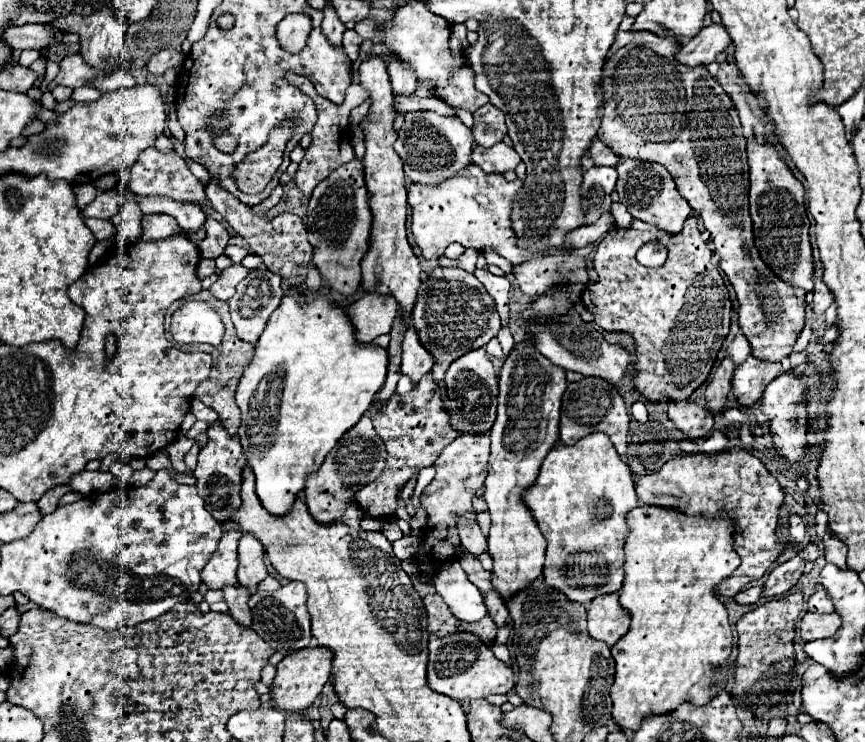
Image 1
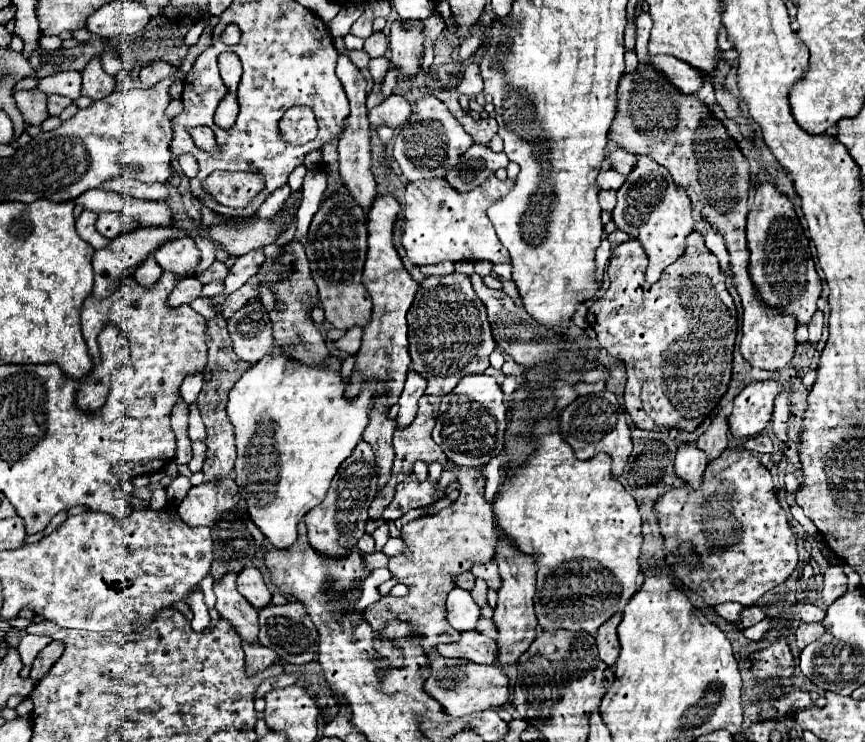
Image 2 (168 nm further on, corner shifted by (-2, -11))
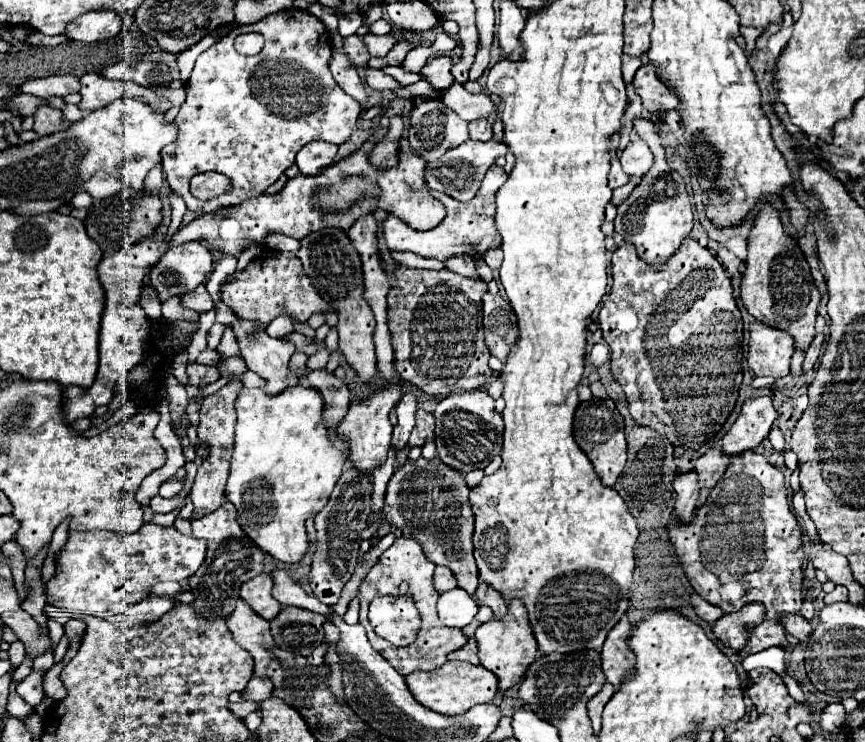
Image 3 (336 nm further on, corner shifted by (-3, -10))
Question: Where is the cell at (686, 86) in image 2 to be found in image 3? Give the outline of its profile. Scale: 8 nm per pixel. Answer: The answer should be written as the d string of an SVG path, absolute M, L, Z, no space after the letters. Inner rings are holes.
M653 64L641 66L633 80L635 92L639 94L645 110L659 120L665 120L667 112L675 110L679 106L677 96L657 78Z

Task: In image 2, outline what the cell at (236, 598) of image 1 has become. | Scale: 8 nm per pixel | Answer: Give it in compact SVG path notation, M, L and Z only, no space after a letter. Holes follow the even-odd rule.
M258 641L256 643L242 643L242 649L246 653L246 673L248 675L254 675L254 673L266 669L268 665L280 661L272 649L262 647Z

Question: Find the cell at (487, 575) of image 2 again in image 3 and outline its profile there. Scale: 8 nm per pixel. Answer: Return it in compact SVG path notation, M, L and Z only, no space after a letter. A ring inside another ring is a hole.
M479 582L477 586L477 594L473 596L477 600L477 604L483 604L483 606L489 606L493 610L493 618L495 620L501 620L505 614L507 614L507 604L505 600L501 598L501 594L489 586L485 586L485 582Z

